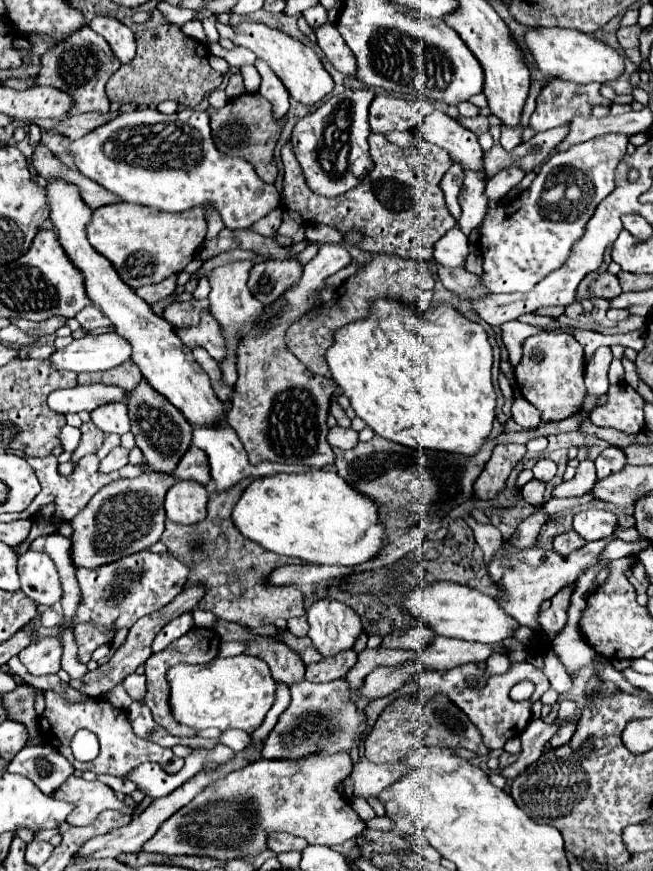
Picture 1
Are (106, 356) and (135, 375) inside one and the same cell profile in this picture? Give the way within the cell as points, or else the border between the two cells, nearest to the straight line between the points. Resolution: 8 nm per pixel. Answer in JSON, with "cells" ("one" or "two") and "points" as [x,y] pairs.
{"cells":"two","points":[[78,374],[84,372],[101,372],[109,369],[114,369],[115,367],[118,367],[119,365],[125,363],[125,361],[130,360]]}

